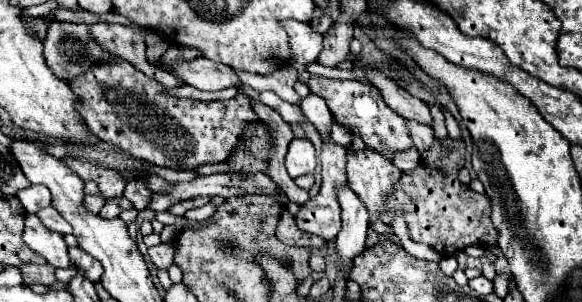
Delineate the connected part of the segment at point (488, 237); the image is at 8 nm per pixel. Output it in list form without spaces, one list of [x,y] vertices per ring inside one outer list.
[[[437,143],[437,147],[439,147],[439,157],[437,157],[437,147],[433,147],[433,151],[429,151],[429,153],[427,153],[427,157],[419,163],[419,167],[417,167],[415,171],[403,173],[403,177],[397,181],[397,185],[393,187],[393,191],[391,191],[389,199],[387,199],[387,211],[389,211],[389,215],[393,215],[393,213],[403,215],[403,219],[405,219],[405,223],[407,223],[407,227],[409,227],[411,239],[413,239],[415,243],[425,243],[425,245],[433,247],[433,249],[435,249],[439,255],[443,255],[443,257],[457,255],[459,251],[463,251],[463,249],[465,249],[465,247],[469,247],[469,245],[491,245],[491,243],[497,243],[497,229],[493,227],[491,217],[489,217],[489,215],[491,215],[491,201],[487,199],[487,195],[479,195],[479,193],[471,191],[467,185],[463,185],[463,183],[457,179],[457,173],[459,173],[459,169],[463,167],[463,147],[455,147],[455,145],[457,145],[457,143],[449,143],[451,151],[441,151],[441,145]]]

